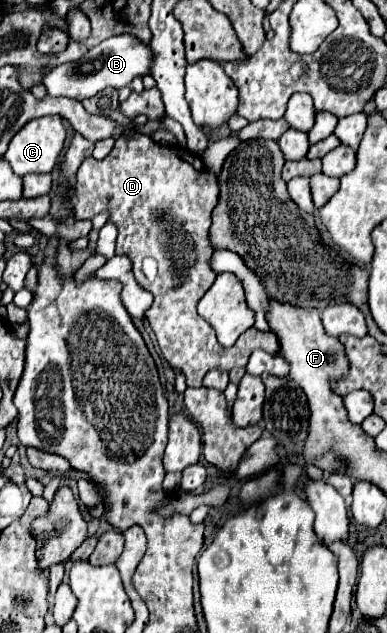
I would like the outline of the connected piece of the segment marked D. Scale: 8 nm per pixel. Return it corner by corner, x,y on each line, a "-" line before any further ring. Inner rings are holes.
136,133
132,139
116,139
114,149
104,159
88,157
78,173
76,173
76,203
74,203
74,217
76,219
94,219
98,213
108,211
108,221
118,227
118,241
116,241
116,255
126,255
132,261
134,277
140,287
148,289
154,295
152,307
146,311
146,319
156,333
156,341
164,359
178,371
186,375
188,387
198,387
204,375
212,369
236,369
246,367
248,357
254,349
264,349
272,355
280,355
278,339
272,331
258,331
250,327
240,335
240,339
230,347
222,347
216,339
214,329
198,315
196,305
200,297
212,287
216,273
210,265
214,255
214,245
210,241
210,225
212,225
212,209
218,201
218,185
216,175
208,171
202,159
180,145
160,145
148,135
-
152,257
156,261
156,277
148,279
142,271
142,261

